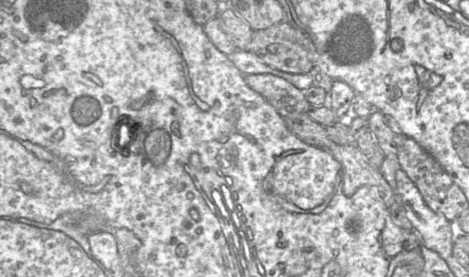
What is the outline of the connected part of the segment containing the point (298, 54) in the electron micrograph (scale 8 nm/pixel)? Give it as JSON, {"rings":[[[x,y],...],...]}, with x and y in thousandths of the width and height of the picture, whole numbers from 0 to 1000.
{"rings":[[[616,72],[539,112],[529,184],[612,264],[652,267],[667,242],[659,137]]]}

